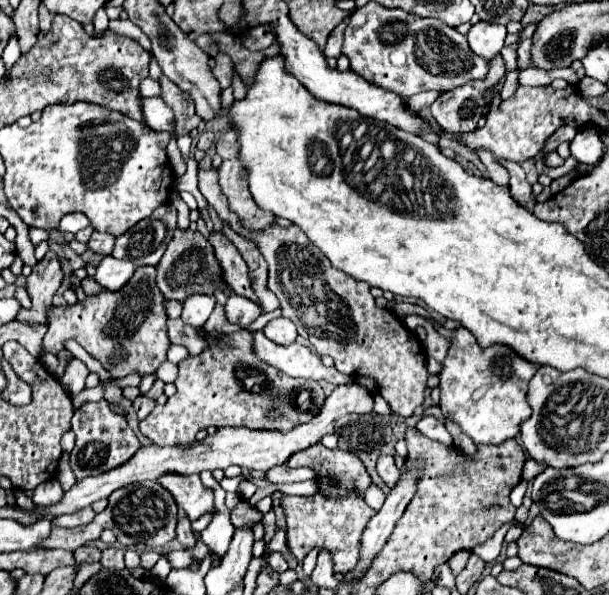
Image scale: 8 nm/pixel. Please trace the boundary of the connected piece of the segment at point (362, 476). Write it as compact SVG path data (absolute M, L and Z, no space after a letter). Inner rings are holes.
M315 444L307 450L301 450L297 454L293 454L289 460L287 460L287 466L289 468L311 468L315 470L315 480L317 480L317 486L319 486L319 494L327 496L327 498L345 498L347 494L353 494L353 492L365 492L369 486L371 486L371 478L363 466L363 462L353 454L353 452L347 452L347 450L329 450L325 448L323 444Z

